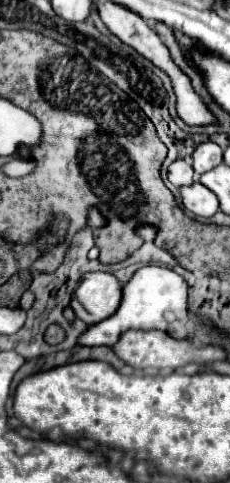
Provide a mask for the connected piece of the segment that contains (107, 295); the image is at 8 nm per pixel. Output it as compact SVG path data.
M91 272L83 276L83 282L73 294L71 308L85 324L97 324L119 308L123 298L123 286L113 274Z

